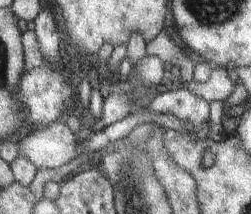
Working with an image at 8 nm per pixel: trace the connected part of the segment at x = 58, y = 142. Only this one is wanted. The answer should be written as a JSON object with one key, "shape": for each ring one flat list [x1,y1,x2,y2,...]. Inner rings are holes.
{"shape":[[64,122,26,132,19,142,21,155,32,160,39,169,61,168,77,156,77,135]]}

